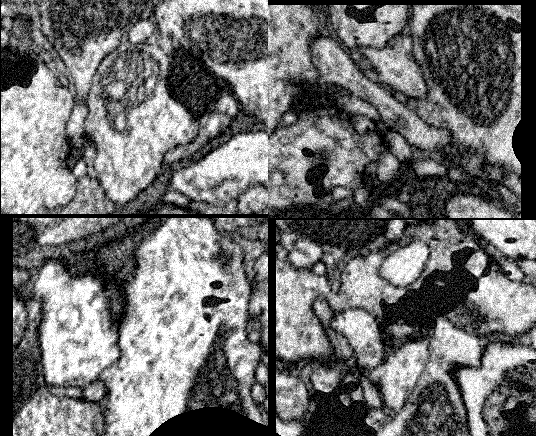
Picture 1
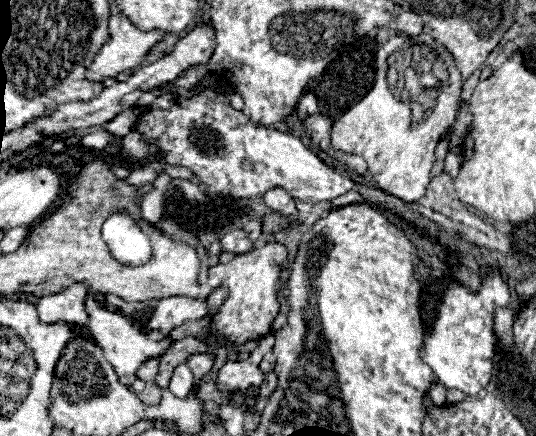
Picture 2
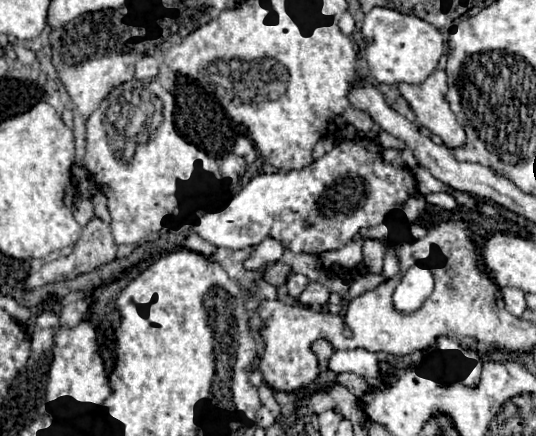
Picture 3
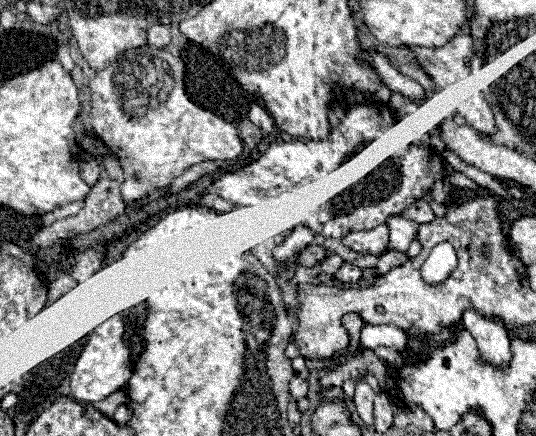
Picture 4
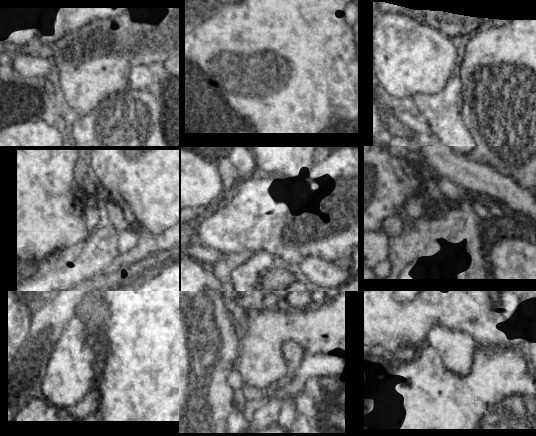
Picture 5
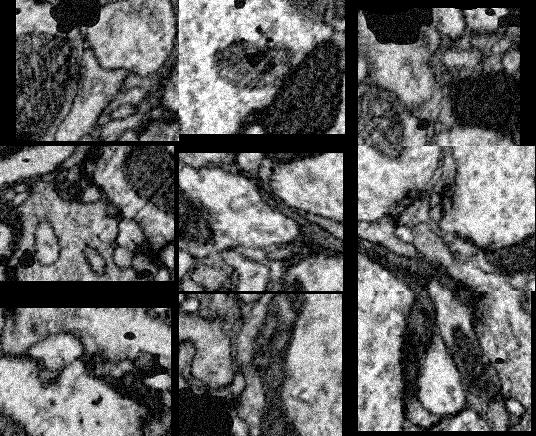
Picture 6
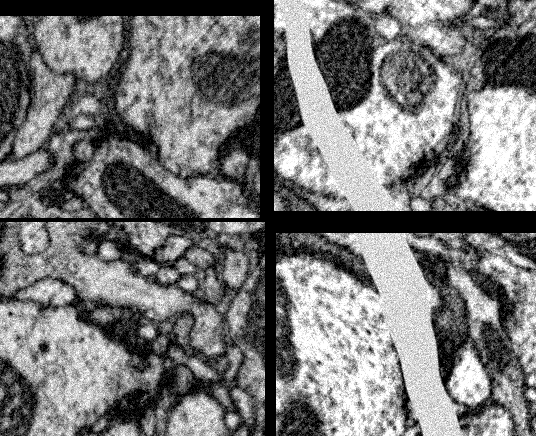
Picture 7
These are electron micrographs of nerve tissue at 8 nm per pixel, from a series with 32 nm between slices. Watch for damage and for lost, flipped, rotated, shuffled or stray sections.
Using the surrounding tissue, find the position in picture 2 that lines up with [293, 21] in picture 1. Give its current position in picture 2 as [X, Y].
[238, 4]

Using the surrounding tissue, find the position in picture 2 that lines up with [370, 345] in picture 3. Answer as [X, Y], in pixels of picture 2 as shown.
[169, 294]

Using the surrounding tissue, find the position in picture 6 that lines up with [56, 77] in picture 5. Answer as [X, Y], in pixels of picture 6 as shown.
[441, 68]

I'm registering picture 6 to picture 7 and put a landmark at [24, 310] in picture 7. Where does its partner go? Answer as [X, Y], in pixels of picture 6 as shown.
[34, 367]

